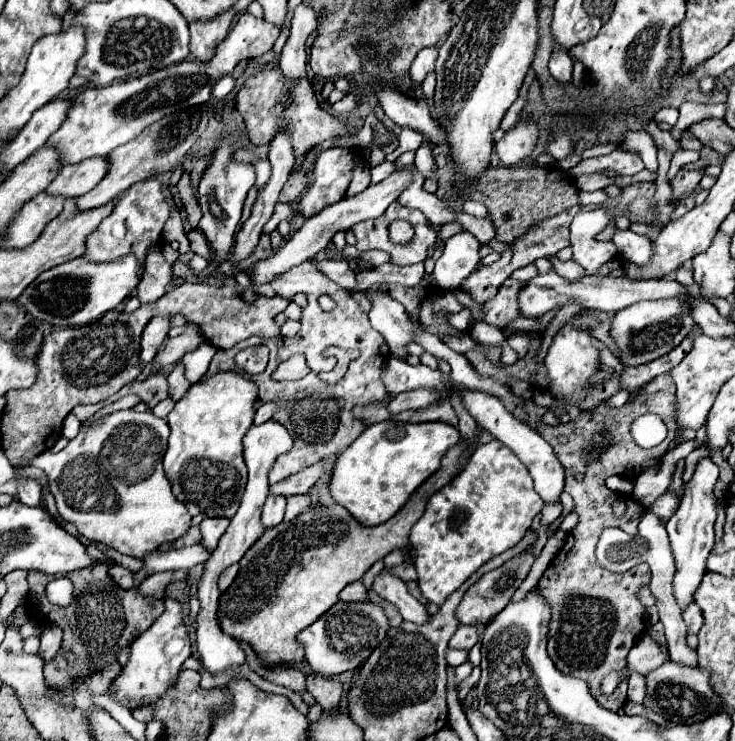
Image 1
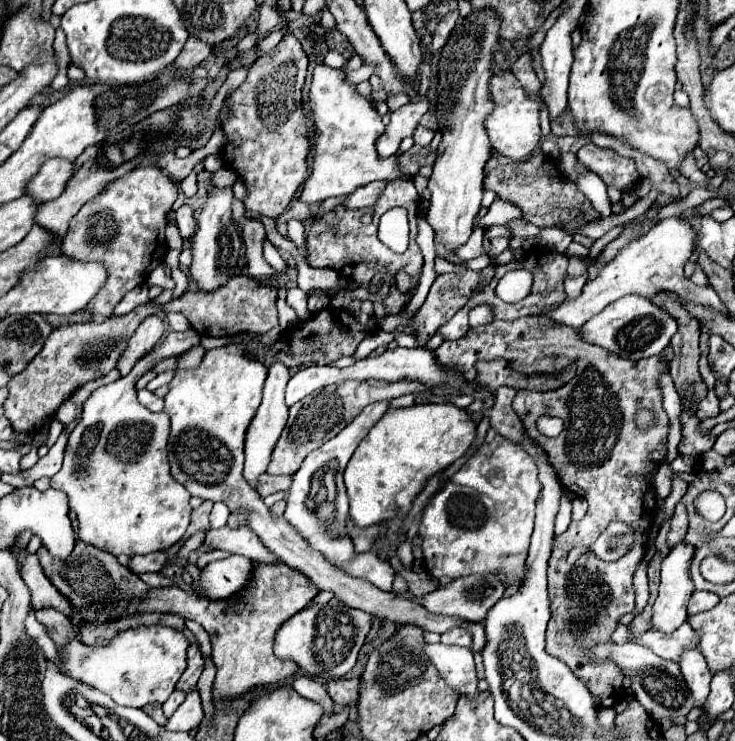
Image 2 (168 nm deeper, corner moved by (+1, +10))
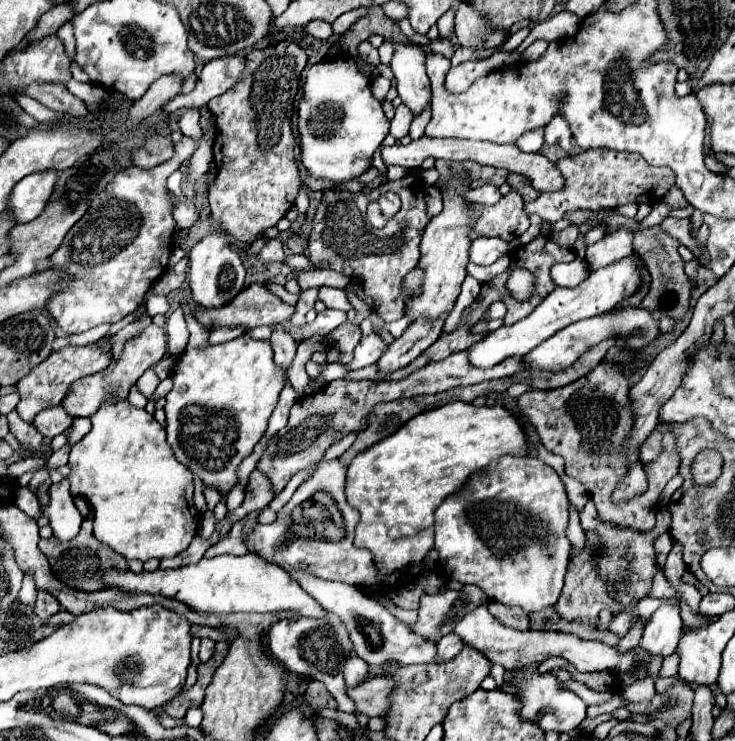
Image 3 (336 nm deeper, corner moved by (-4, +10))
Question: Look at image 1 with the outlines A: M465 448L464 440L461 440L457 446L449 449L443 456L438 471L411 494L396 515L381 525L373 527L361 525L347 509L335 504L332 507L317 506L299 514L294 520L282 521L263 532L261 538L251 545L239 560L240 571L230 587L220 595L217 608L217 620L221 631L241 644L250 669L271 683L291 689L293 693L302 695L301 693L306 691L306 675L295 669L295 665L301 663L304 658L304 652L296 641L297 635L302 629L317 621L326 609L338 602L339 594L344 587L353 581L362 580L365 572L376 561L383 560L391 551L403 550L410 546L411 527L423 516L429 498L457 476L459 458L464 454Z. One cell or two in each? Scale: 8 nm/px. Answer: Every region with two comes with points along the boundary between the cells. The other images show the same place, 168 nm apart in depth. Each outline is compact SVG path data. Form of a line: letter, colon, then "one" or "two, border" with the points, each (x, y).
A: two, border (241, 644), (245, 643), (265, 666), (276, 667), (281, 664), (294, 666)

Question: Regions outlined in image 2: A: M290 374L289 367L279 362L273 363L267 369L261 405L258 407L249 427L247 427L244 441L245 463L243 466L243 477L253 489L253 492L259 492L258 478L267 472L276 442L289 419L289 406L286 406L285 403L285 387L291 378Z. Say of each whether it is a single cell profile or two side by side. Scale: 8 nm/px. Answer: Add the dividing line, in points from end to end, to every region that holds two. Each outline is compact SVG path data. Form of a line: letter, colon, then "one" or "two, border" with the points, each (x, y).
A: one

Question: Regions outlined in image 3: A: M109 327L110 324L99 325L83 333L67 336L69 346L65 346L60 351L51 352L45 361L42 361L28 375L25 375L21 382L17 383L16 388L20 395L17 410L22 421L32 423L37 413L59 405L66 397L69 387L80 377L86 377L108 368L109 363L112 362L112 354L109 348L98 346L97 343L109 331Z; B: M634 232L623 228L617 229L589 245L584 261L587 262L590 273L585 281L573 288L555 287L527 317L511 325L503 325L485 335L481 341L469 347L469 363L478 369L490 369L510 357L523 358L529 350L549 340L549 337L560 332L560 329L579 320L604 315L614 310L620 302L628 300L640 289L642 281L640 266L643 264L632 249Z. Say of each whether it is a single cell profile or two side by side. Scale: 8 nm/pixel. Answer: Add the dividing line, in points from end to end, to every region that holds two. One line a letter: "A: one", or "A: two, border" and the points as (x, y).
A: two, border (96, 344), (92, 342), (84, 345), (69, 346)
B: two, border (633, 254), (628, 254), (615, 262), (593, 269), (590, 272)

